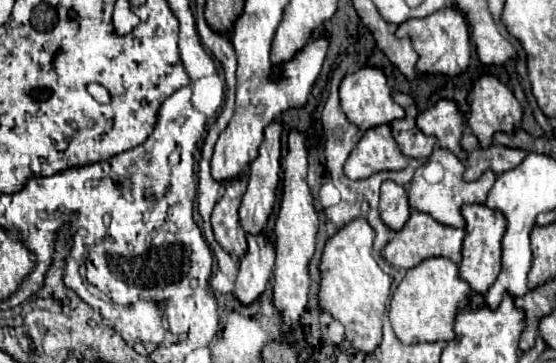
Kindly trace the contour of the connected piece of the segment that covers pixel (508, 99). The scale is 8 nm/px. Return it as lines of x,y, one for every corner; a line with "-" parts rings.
493,75
481,77
477,83
474,83
469,92
469,119
467,127
473,131
473,135
479,139
479,145
487,149
493,141
493,135
497,132
512,133
515,127
521,123
521,105
513,97
513,93

